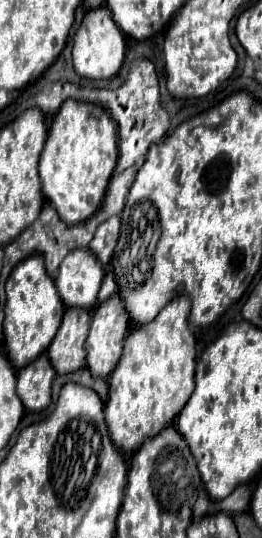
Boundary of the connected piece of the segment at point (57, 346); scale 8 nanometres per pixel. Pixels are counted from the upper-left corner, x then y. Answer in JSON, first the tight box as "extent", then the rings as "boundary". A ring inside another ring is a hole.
{"extent":[48,310,90,374],"boundary":[[[66,310],[58,334],[54,336],[48,358],[56,374],[70,374],[84,368],[86,362],[86,338],[90,330],[90,312],[88,310]]]}

